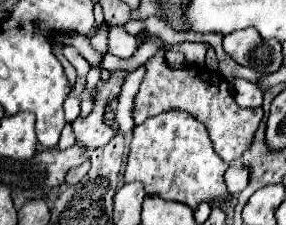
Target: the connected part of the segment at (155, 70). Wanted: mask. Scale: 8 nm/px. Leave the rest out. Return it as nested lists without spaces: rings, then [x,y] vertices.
[[[158,50],[144,66],[146,66],[146,74],[134,98],[134,110],[132,110],[132,118],[136,124],[142,124],[150,116],[168,112],[170,108],[186,110],[190,116],[194,116],[208,128],[214,150],[226,162],[240,158],[240,154],[250,146],[254,130],[262,120],[262,108],[256,108],[256,110],[240,108],[234,102],[230,84],[218,72],[208,70],[206,66],[186,66],[182,70],[168,68],[168,64],[164,62],[162,50]]]

